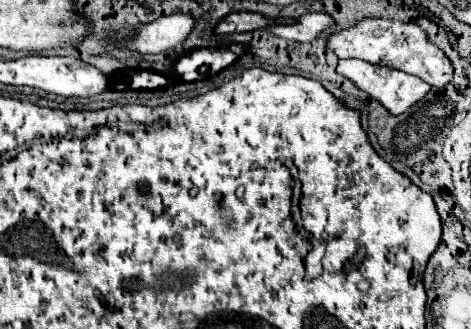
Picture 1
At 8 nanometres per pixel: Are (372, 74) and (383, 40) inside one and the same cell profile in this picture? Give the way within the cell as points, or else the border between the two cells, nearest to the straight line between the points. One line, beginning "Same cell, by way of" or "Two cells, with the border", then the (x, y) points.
Two cells, with the border (339, 60), (359, 59), (374, 65), (397, 69), (398, 71), (420, 77), (428, 85), (431, 85), (431, 88)

